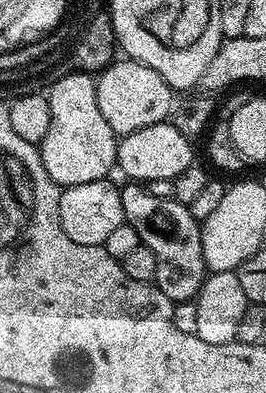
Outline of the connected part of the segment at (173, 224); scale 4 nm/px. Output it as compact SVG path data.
M127 182L121 186L120 193L121 204L124 206L124 221L132 225L143 246L155 254L155 286L174 304L196 299L208 274L200 221L192 217L187 204L175 198L153 197L145 184Z

